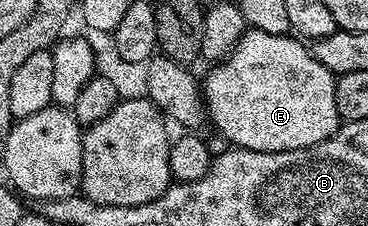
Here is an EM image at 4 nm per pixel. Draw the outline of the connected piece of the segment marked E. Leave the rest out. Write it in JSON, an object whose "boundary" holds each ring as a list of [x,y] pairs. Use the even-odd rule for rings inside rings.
{"boundary":[[[248,29],[240,40],[237,41],[236,47],[225,59],[219,60],[215,64],[216,67],[208,76],[202,79],[203,103],[206,108],[207,118],[212,119],[212,123],[229,139],[232,147],[245,147],[251,151],[293,151],[294,149],[306,149],[310,145],[318,145],[322,141],[326,141],[334,134],[341,125],[341,117],[338,113],[338,105],[334,105],[334,89],[336,88],[337,76],[333,75],[330,69],[326,69],[326,65],[322,65],[312,56],[311,50],[299,38],[293,37],[291,34],[275,35],[274,33],[262,33]]]}

